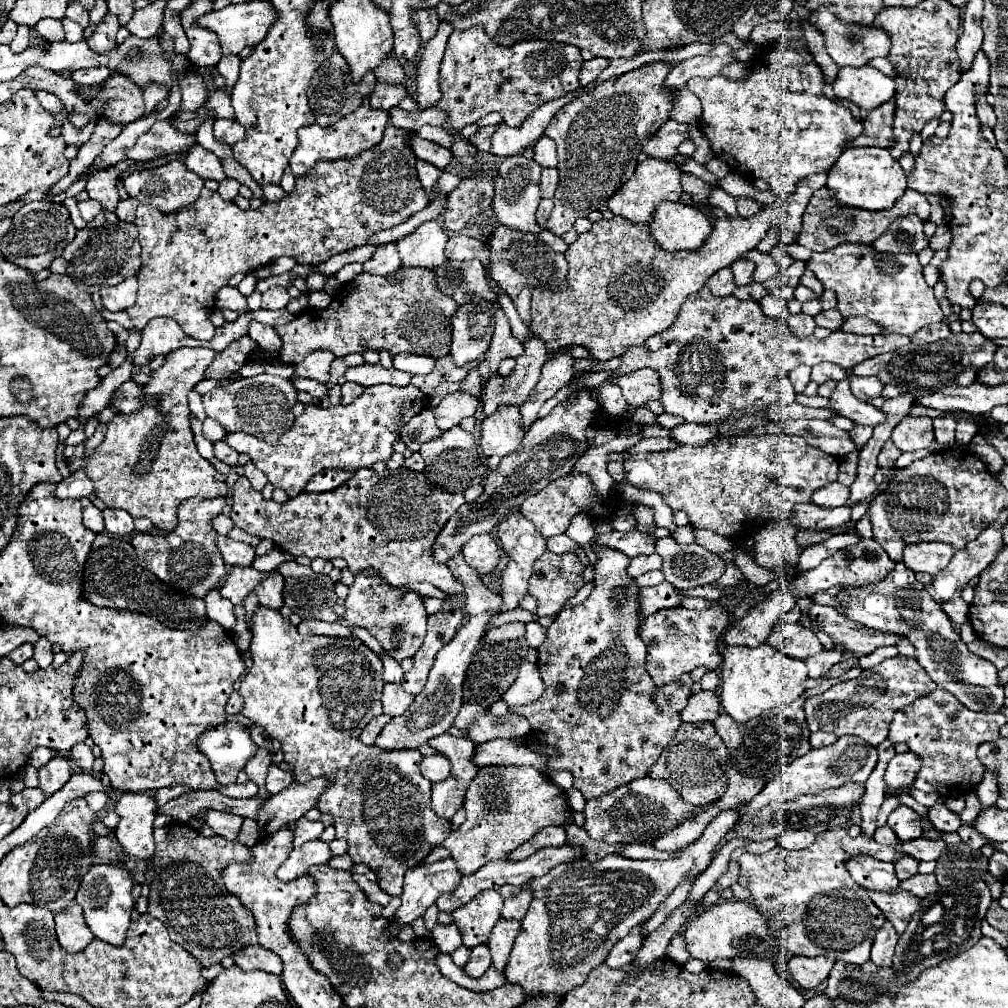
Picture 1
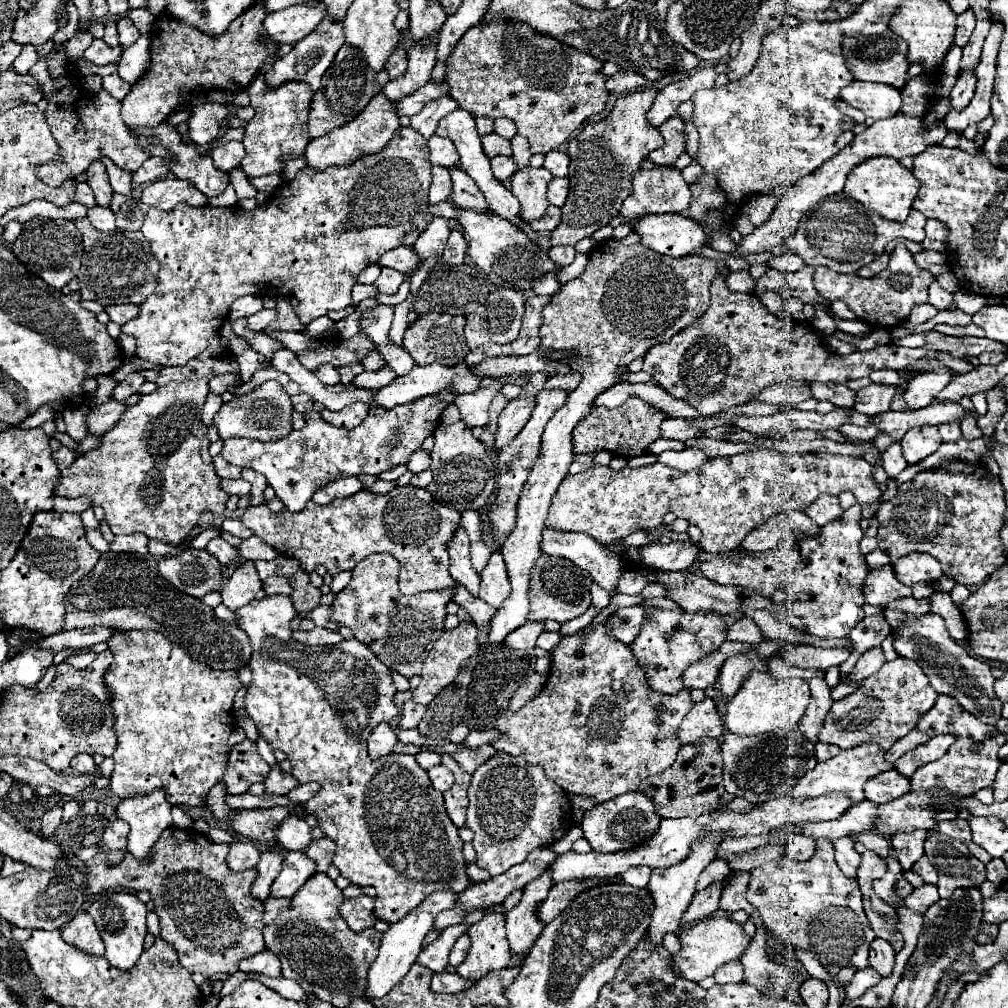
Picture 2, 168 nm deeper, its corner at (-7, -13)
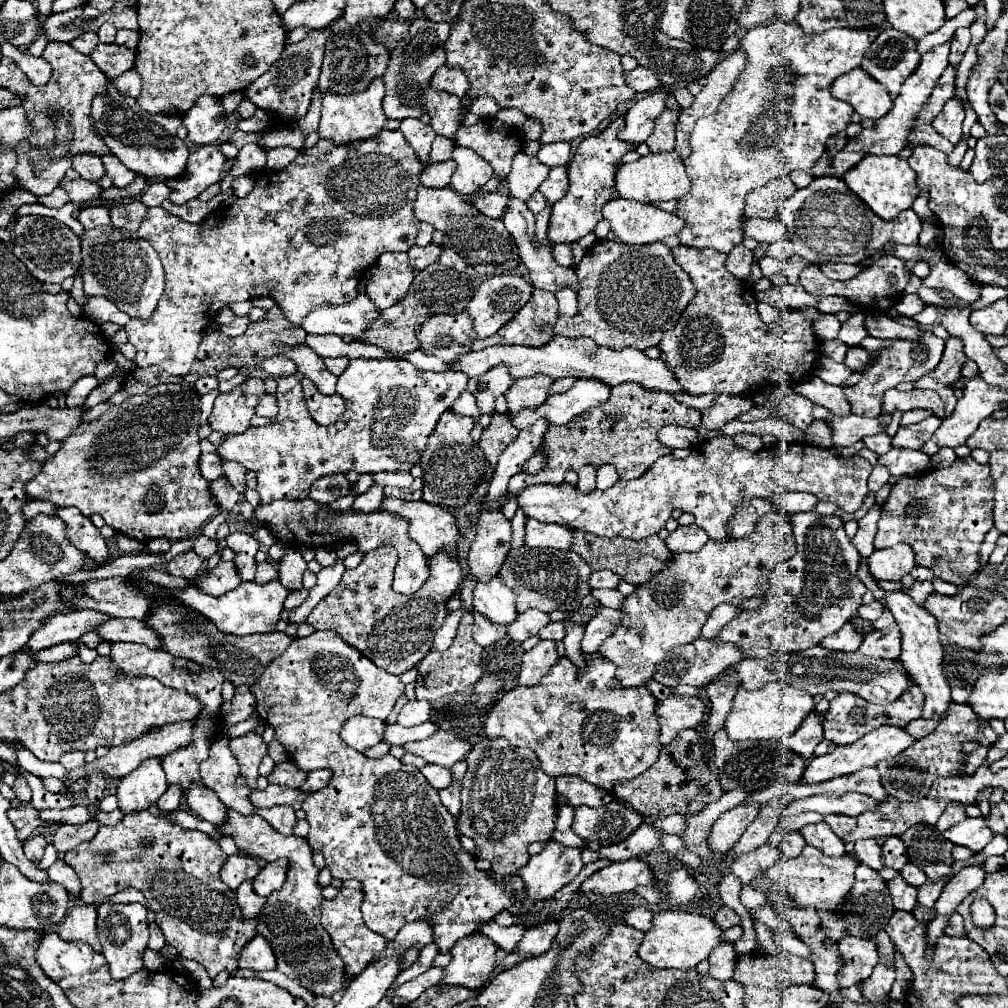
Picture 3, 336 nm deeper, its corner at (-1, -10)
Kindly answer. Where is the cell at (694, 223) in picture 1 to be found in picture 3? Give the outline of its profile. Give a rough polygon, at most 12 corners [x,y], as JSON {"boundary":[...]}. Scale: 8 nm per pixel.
{"boundary":[[612,199],[602,209],[616,237],[646,245],[686,221],[654,205]]}

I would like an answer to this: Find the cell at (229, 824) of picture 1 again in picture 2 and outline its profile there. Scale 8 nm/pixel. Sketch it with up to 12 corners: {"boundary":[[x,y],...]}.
{"boundary":[[232,842],[228,868],[256,868],[260,852],[252,842]]}

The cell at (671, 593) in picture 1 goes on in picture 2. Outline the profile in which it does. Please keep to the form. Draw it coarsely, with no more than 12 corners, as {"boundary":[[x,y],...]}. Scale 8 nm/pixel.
{"boundary":[[622,608],[610,618],[608,636],[630,644],[656,608]]}

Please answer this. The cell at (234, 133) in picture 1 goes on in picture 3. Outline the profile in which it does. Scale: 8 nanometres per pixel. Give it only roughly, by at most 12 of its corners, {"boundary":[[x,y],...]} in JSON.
{"boundary":[[220,143],[190,153],[188,177],[166,181],[178,205],[220,181],[226,157]]}

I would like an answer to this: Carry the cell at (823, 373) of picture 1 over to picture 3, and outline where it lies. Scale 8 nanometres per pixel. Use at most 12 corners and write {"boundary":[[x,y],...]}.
{"boundary":[[816,375],[794,391],[834,415],[850,415],[844,389]]}

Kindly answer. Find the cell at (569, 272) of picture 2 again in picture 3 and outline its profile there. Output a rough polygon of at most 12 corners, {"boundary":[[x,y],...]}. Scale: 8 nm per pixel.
{"boundary":[[572,287],[556,291],[560,313],[574,315],[578,311]]}

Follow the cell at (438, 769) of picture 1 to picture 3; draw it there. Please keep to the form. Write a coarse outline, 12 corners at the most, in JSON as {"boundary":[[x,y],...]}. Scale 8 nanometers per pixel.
{"boundary":[[424,765],[422,775],[434,789],[444,789],[452,773],[442,765]]}

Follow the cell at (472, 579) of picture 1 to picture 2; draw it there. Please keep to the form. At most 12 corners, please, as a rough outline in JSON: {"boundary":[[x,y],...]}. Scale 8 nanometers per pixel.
{"boundary":[[462,526],[448,542],[450,574],[478,596],[480,576],[470,564]]}

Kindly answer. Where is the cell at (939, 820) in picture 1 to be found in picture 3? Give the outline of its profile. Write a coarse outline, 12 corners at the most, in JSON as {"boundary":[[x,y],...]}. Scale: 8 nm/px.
{"boundary":[[949,803],[936,826],[940,832],[966,819],[965,806]]}

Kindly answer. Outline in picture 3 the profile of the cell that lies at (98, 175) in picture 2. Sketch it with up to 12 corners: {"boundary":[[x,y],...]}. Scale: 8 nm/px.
{"boundary":[[88,153],[74,157],[72,169],[98,183],[106,175],[100,157]]}

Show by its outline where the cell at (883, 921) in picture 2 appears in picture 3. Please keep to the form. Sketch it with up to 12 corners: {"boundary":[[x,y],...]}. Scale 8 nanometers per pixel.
{"boundary":[[880,959],[862,995],[886,1003],[896,977],[894,963]]}

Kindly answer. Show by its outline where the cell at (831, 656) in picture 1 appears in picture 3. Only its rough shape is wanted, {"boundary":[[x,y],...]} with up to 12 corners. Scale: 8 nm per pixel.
{"boundary":[[812,711],[786,749],[810,759],[824,739],[822,723]]}

